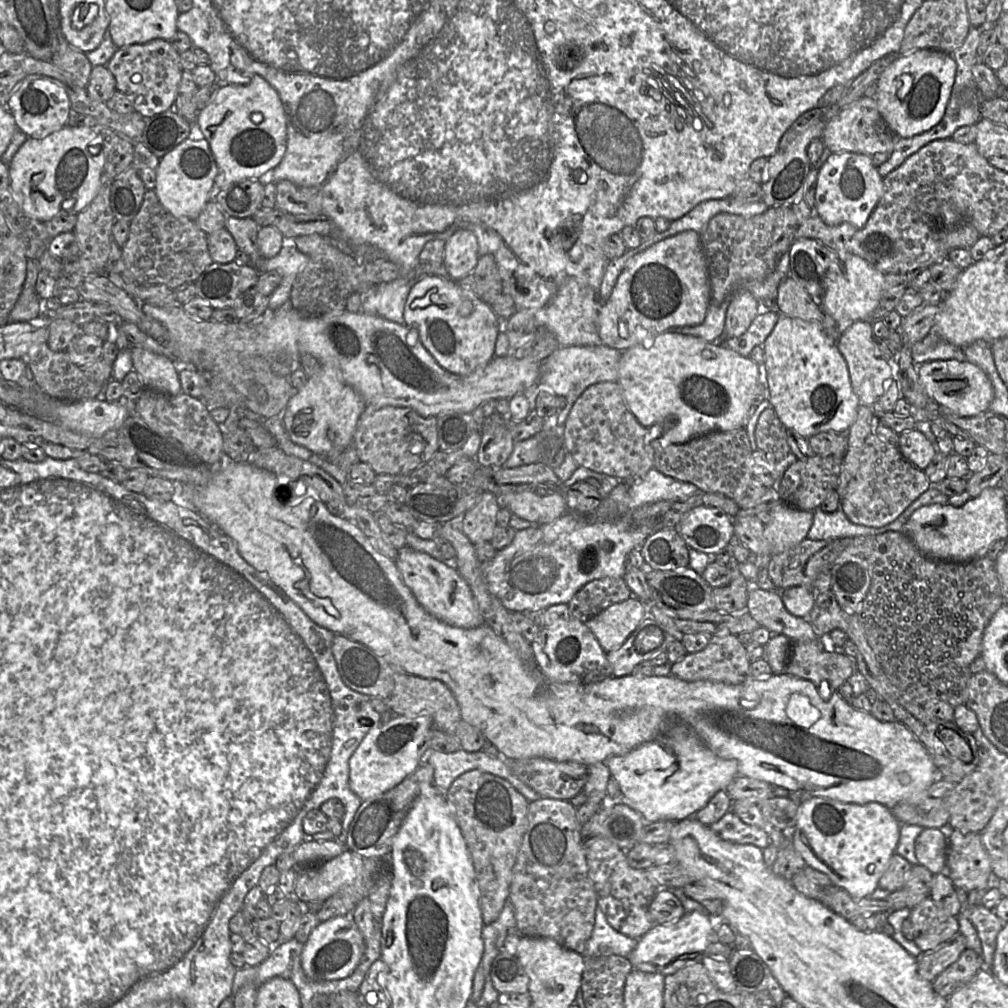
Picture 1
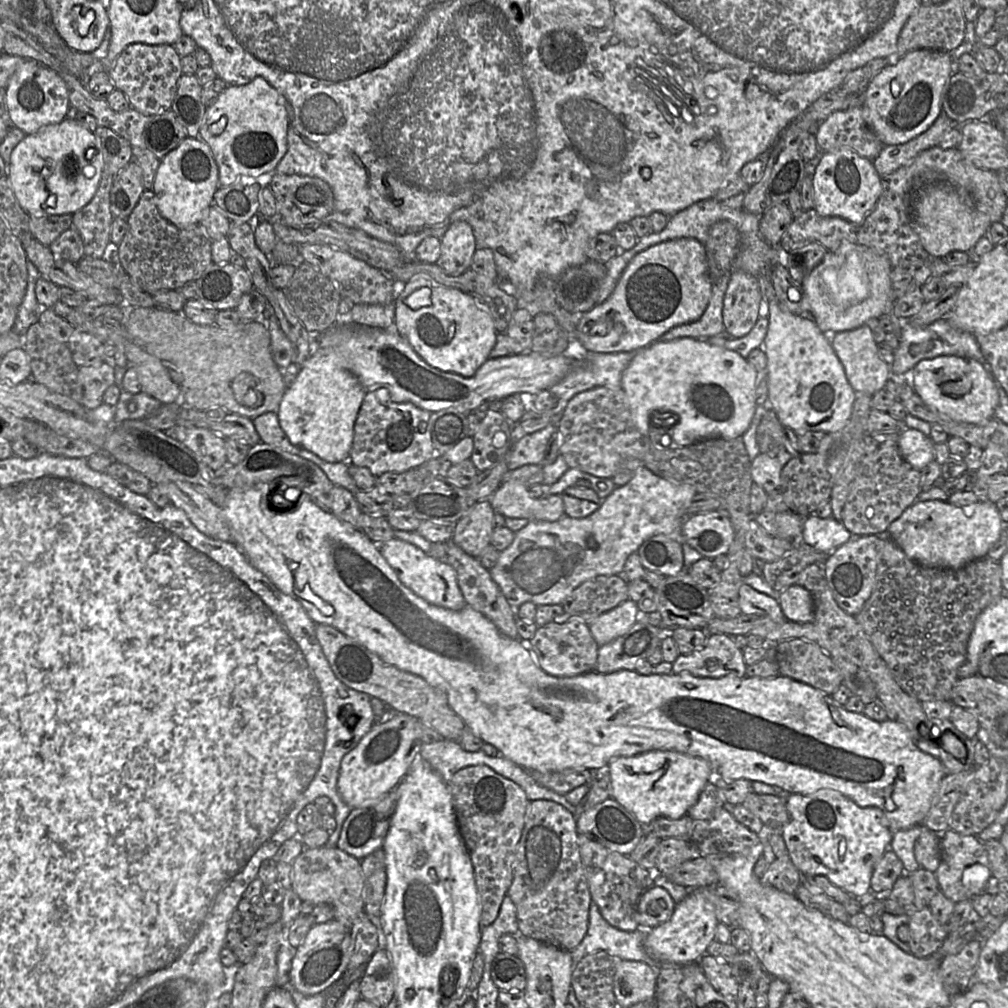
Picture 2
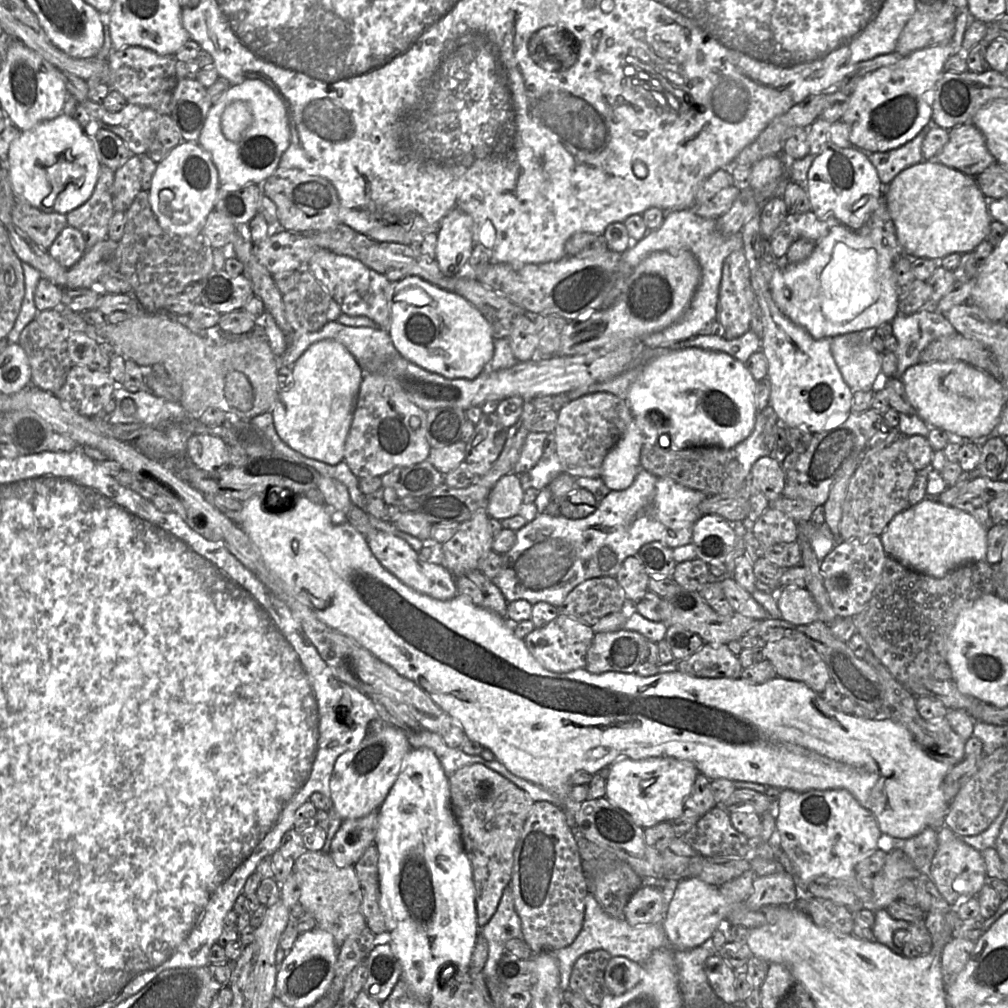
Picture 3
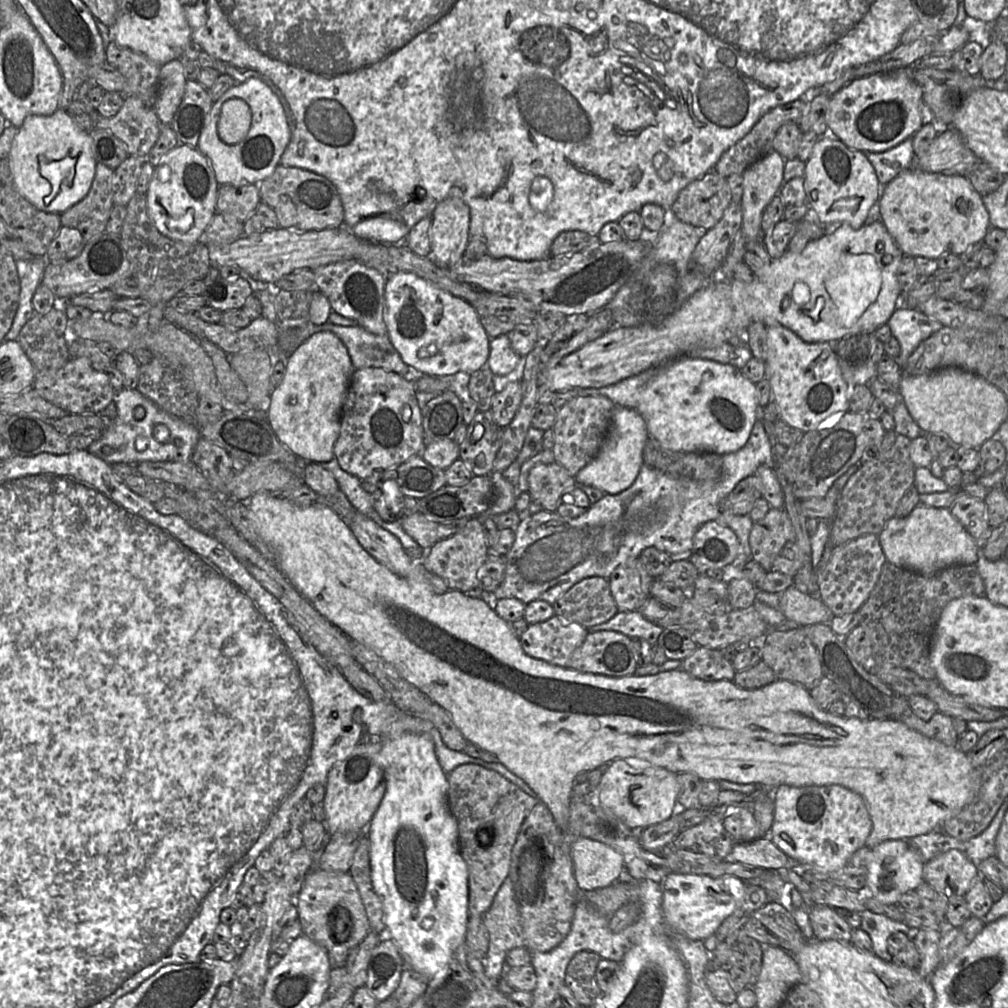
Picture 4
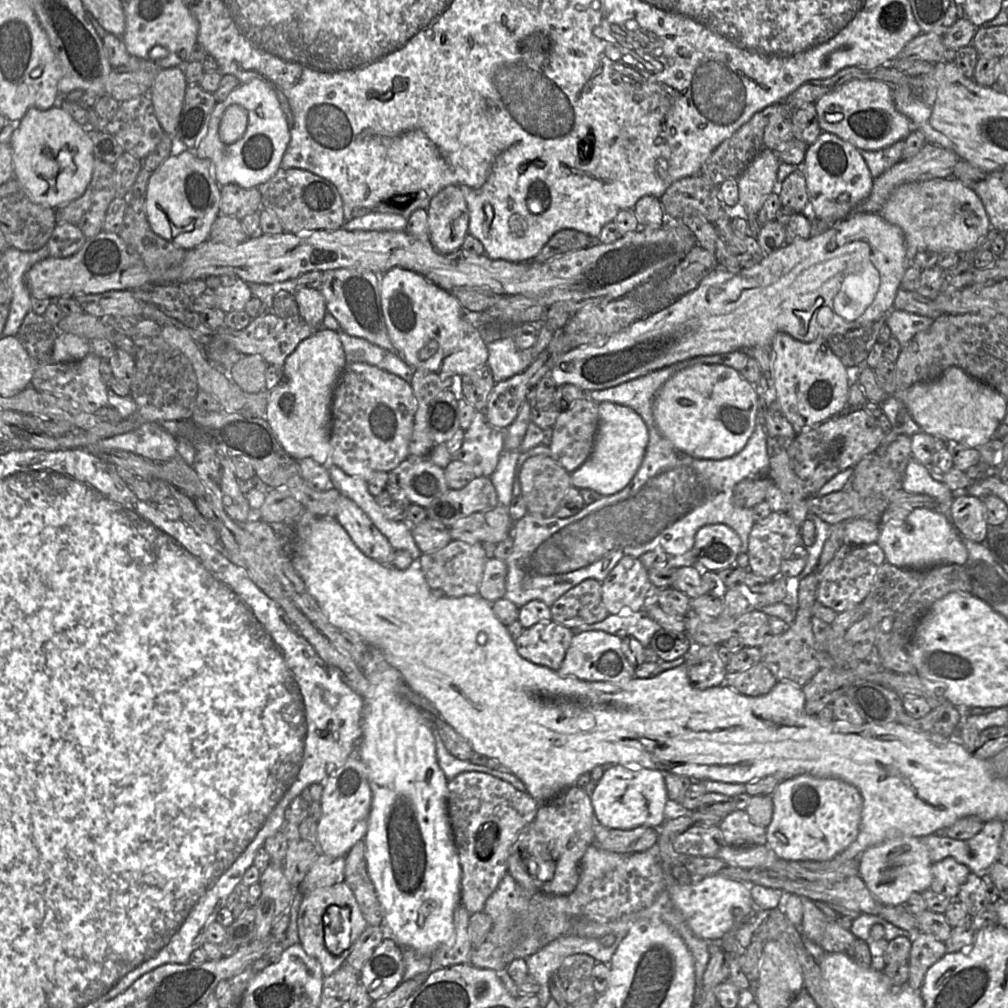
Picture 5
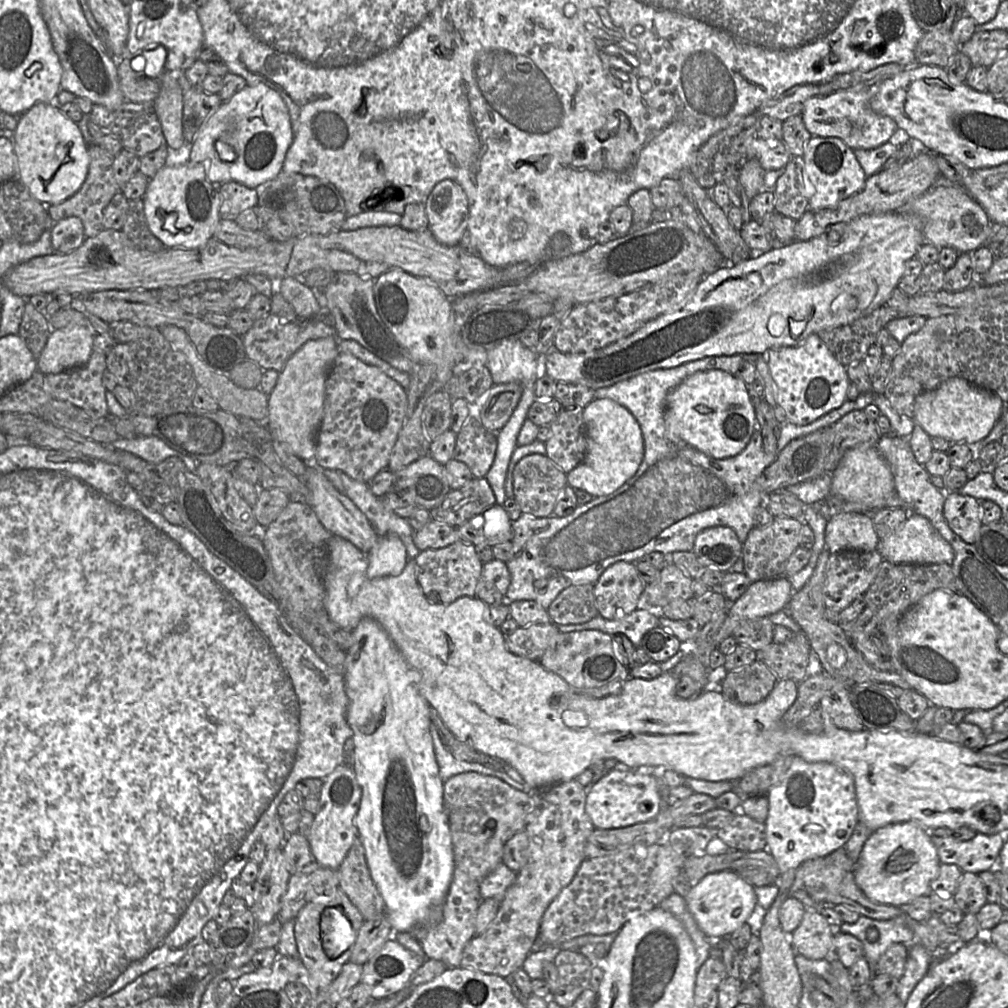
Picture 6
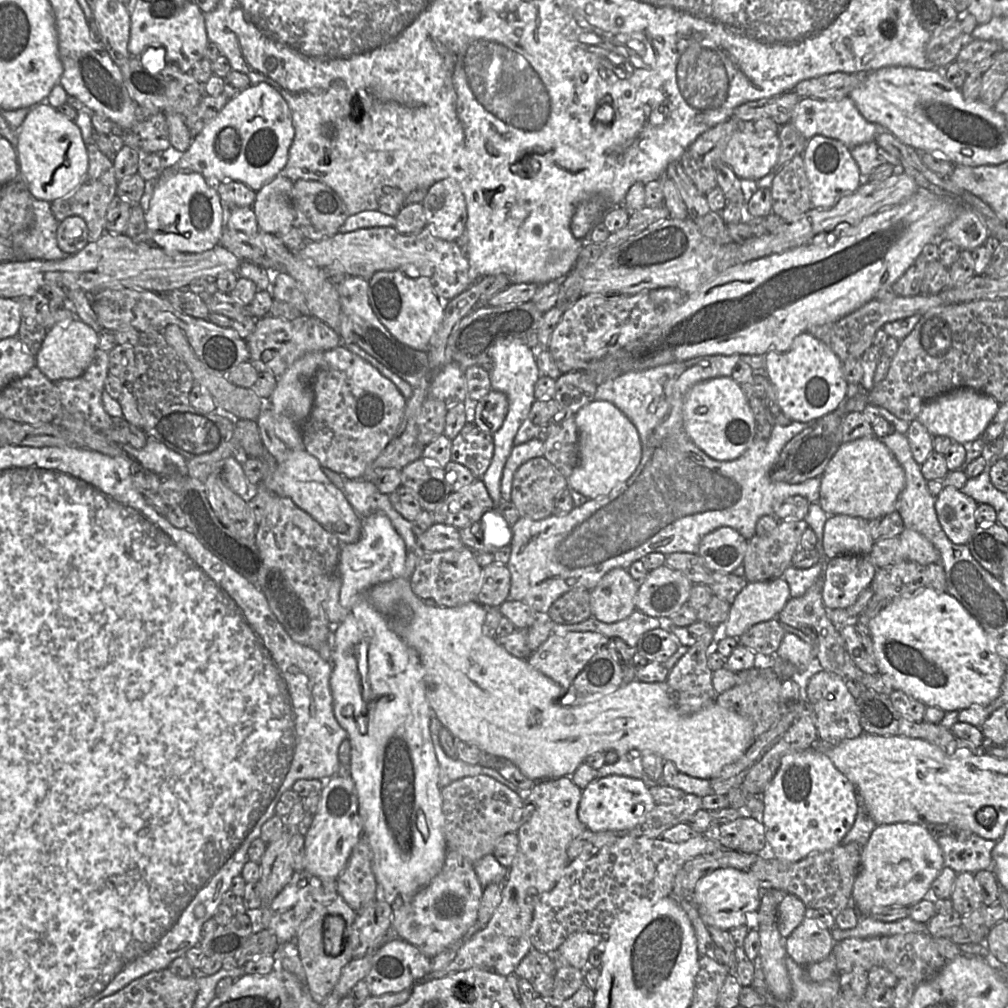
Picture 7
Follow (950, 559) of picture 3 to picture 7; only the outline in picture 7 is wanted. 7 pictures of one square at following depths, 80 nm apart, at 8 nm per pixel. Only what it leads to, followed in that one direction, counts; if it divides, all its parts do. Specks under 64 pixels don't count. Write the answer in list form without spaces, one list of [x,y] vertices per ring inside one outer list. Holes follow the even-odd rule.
[[[904,528],[898,535],[898,556],[903,560],[926,565],[939,563],[940,554],[934,545],[919,532]]]

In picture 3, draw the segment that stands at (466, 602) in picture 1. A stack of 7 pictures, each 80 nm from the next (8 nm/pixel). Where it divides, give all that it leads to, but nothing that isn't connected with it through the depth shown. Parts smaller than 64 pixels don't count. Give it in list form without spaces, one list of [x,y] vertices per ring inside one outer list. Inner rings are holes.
[[[372,530],[365,537],[376,559],[410,588],[438,600],[449,600],[457,595],[455,577],[441,564],[423,561],[418,552],[402,538],[380,530]]]

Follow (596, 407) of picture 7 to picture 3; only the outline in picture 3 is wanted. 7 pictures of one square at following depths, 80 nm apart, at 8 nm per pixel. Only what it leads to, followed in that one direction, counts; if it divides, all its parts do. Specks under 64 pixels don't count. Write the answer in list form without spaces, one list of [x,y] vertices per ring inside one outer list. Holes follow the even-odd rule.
[[[633,420],[604,459],[601,479],[611,490],[625,490],[641,469],[642,434]]]

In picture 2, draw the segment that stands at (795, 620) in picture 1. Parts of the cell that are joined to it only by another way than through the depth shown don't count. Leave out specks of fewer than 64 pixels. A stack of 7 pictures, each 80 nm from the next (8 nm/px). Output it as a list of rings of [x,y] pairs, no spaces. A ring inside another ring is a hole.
[[[746,583],[739,589],[739,607],[742,614],[768,617],[776,623],[787,621],[778,600],[756,591]]]

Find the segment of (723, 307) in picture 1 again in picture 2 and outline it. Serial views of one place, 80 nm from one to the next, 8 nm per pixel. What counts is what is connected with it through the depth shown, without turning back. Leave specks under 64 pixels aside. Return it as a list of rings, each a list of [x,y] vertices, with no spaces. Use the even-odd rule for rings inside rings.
[[[729,275],[713,280],[712,294],[701,318],[695,322],[676,326],[664,333],[658,341],[671,341],[678,338],[703,339],[724,335],[722,310],[723,299],[727,289]]]

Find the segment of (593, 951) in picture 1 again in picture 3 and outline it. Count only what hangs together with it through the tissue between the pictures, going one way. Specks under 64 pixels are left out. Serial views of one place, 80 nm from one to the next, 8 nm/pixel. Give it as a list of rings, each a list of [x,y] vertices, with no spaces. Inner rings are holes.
[[[588,893],[585,897],[585,912],[582,929],[579,932],[576,939],[569,946],[556,951],[543,951],[543,952],[553,952],[558,960],[559,972],[560,972],[560,988],[562,993],[569,989],[569,981],[572,968],[576,960],[584,953],[593,951],[593,950],[605,950],[610,953],[612,956],[623,956],[632,961],[635,961],[643,965],[651,956],[653,951],[657,949],[671,949],[672,945],[668,941],[665,931],[663,929],[662,923],[648,924],[648,925],[629,925],[624,919],[616,919],[609,914],[607,914],[594,895]]]

